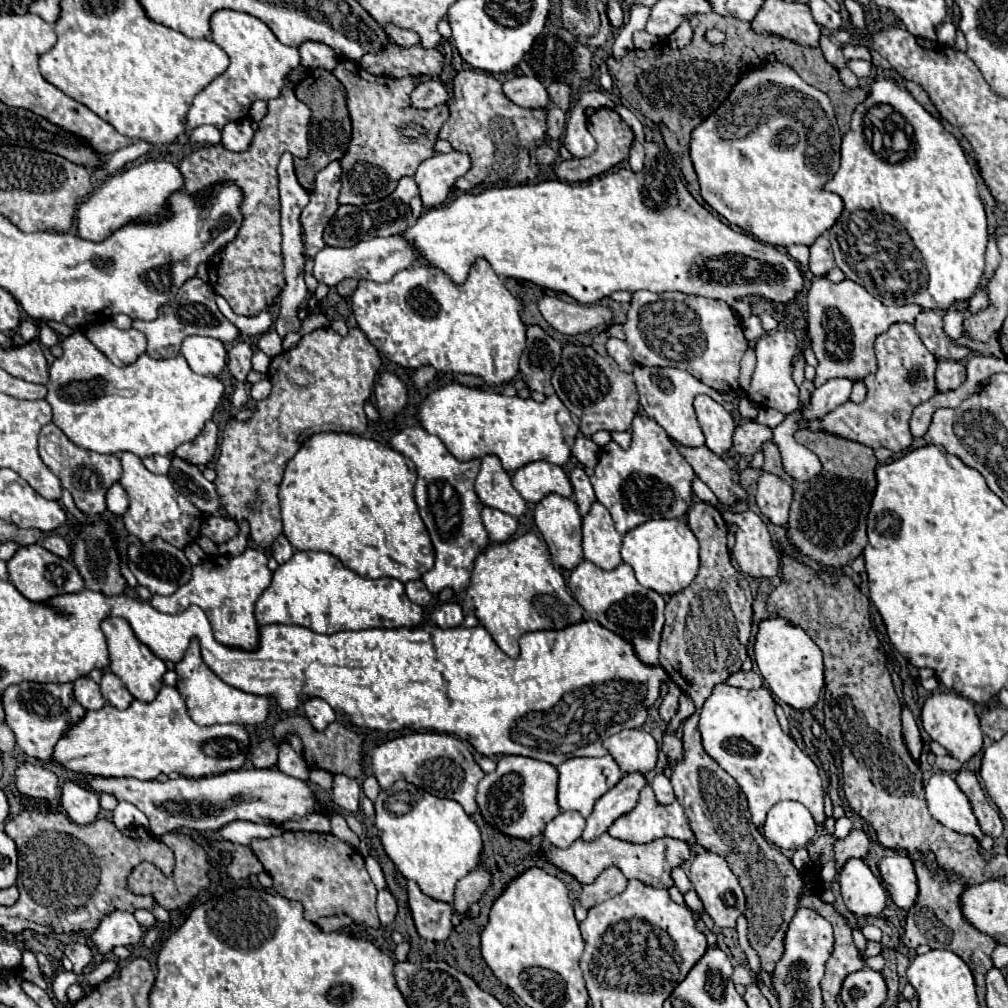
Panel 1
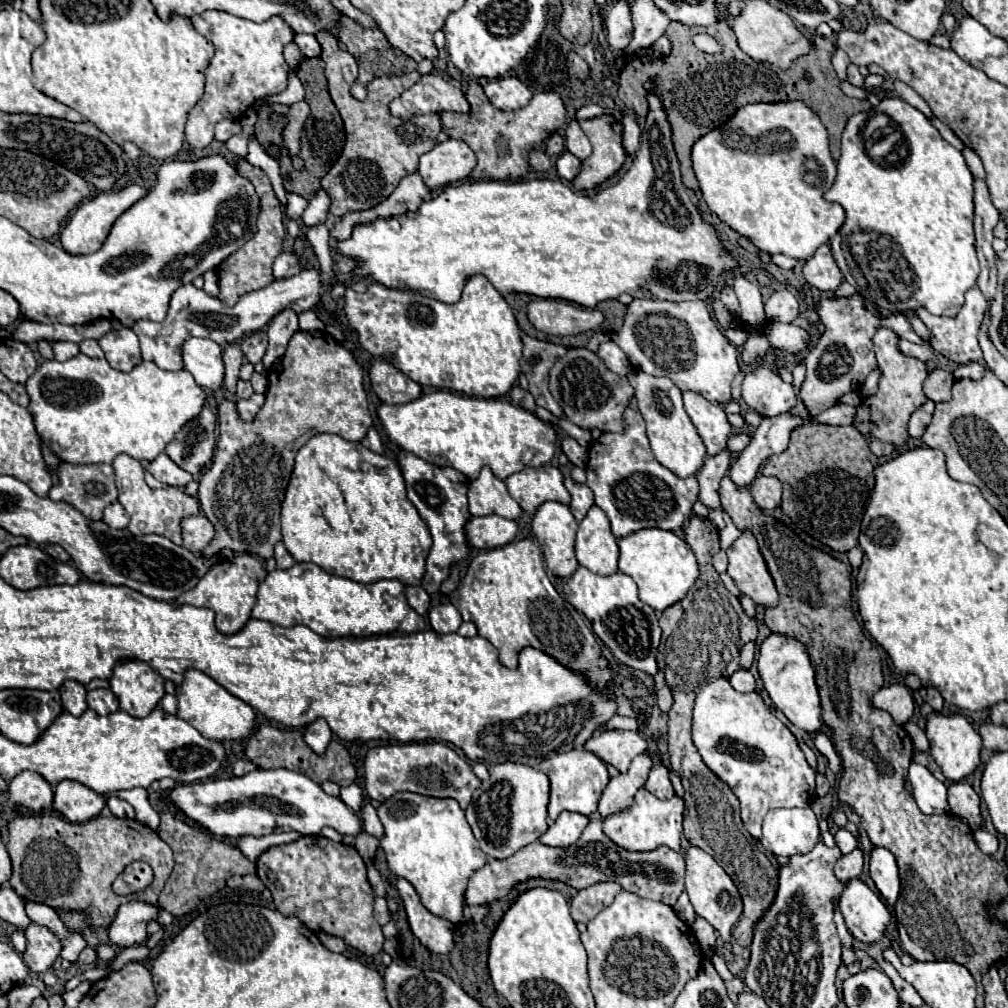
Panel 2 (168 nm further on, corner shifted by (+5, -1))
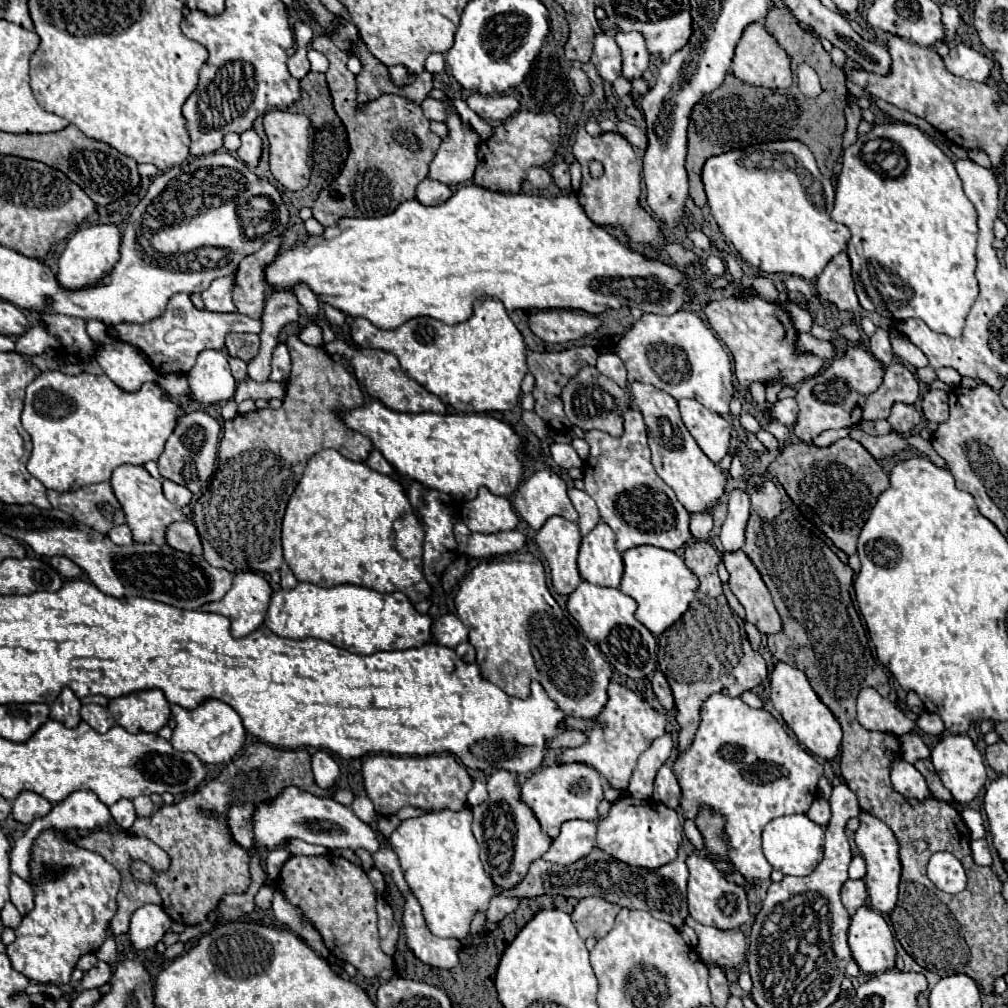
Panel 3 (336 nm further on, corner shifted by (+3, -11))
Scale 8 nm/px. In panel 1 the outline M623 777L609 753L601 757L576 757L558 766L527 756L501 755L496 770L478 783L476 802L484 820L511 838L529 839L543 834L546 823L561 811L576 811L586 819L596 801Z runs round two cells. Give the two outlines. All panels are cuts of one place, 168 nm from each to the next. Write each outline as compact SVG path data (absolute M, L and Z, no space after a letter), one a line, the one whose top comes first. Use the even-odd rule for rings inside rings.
M609 753L601 757L576 757L565 760L557 766L558 807L561 811L576 811L586 819L592 812L596 801L608 790L614 788L623 777L618 763Z
M501 755L496 770L478 783L476 802L484 820L511 838L529 839L543 834L546 823L561 812L558 807L557 766L527 756Z

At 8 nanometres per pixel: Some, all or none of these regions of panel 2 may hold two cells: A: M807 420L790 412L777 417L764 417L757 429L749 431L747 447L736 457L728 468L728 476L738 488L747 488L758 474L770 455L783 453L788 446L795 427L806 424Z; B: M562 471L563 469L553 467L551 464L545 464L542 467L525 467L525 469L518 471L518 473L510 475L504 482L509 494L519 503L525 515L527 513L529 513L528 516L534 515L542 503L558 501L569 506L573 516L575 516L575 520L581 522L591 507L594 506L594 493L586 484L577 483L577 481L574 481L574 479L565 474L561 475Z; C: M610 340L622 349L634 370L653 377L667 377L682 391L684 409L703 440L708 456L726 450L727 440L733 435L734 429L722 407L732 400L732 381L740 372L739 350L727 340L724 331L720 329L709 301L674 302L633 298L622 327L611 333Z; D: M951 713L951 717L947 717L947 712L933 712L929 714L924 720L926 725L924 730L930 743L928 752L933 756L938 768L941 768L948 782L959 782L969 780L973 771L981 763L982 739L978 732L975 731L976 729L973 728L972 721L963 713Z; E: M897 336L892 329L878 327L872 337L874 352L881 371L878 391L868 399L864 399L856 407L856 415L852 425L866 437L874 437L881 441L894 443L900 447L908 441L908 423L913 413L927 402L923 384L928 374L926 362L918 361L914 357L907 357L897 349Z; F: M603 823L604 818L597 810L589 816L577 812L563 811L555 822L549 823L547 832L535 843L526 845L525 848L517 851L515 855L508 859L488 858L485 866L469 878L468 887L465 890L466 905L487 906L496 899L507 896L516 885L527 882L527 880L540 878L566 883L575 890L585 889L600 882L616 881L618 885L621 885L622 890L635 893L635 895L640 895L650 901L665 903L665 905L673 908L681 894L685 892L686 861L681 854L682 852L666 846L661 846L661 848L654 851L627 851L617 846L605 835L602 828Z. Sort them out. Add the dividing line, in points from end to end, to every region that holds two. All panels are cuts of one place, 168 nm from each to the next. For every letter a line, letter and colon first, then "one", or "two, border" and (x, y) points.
A: one
B: two, border (565, 475), (563, 483), (571, 497), (569, 505)
C: two, border (682, 392), (684, 390), (698, 392), (708, 400), (718, 402), (722, 406)
D: one
E: one
F: two, border (588, 816), (586, 826), (571, 845), (556, 847), (544, 844), (538, 840)

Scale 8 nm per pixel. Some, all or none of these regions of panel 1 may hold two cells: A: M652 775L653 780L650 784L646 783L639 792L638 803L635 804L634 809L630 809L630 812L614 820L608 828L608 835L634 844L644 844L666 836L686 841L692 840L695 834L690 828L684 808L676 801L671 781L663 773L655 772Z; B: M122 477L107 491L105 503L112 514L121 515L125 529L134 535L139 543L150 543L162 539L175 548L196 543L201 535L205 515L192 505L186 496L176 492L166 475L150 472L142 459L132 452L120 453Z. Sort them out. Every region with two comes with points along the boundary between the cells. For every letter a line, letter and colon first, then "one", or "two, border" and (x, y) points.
A: two, border (649, 784), (655, 799), (659, 803), (666, 805), (675, 801)
B: two, border (119, 481), (128, 502), (123, 515)

